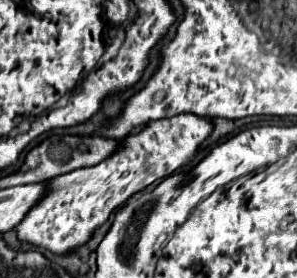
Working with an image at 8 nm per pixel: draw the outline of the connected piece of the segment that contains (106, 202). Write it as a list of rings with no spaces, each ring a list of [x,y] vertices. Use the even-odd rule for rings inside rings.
[[[188,113],[172,119],[150,121],[142,133],[126,137],[124,147],[102,163],[54,177],[46,197],[16,227],[18,239],[46,247],[56,255],[64,255],[84,245],[92,237],[94,229],[102,225],[110,213],[122,207],[128,197],[186,165],[210,131],[212,123],[206,117]]]

